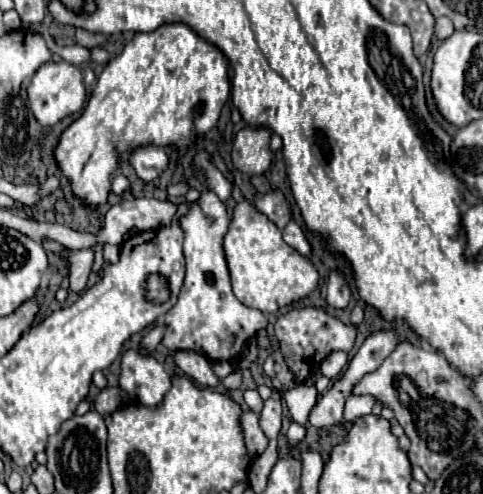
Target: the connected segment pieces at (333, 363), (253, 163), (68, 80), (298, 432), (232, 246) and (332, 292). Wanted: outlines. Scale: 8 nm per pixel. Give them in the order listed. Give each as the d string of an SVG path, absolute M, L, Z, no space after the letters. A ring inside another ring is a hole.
M334 352L320 364L320 372L324 376L328 376L330 380L334 380L340 376L340 372L344 370L346 364L348 364L348 354L346 352Z
M242 128L234 138L232 148L232 162L240 172L246 174L262 174L272 164L272 150L270 150L270 136L268 128Z
M46 62L42 64L36 74L30 80L28 86L28 106L34 114L34 118L42 124L42 126L52 126L56 122L60 122L66 116L72 116L76 112L80 112L84 108L86 102L86 90L84 84L88 88L88 92L92 92L96 82L96 76L90 68L86 68L84 72L80 72L80 68L76 68L70 62Z
M292 422L287 430L286 437L291 447L296 447L306 436L306 428Z
M240 190L232 194L236 200L230 228L224 236L224 254L232 280L234 296L260 312L278 312L278 308L300 300L314 292L318 284L318 272L312 262L300 256L282 240L282 232L262 212L250 204Z
M332 270L332 272L330 272L326 300L328 300L328 304L334 306L334 308L346 308L346 306L348 306L350 288L348 288L346 278L344 278L338 270Z

